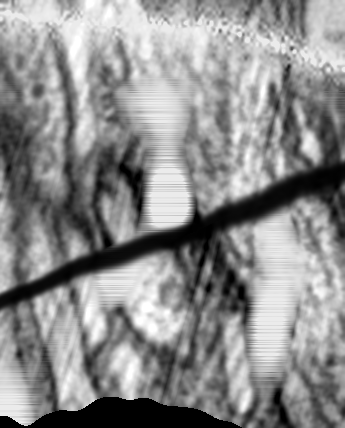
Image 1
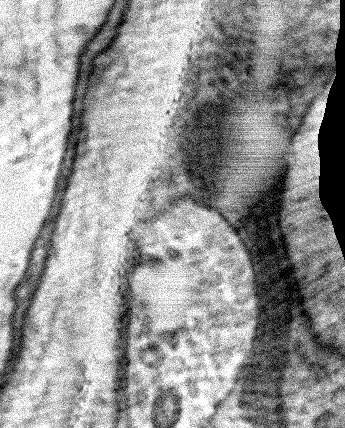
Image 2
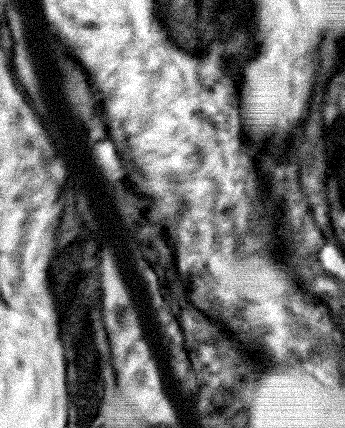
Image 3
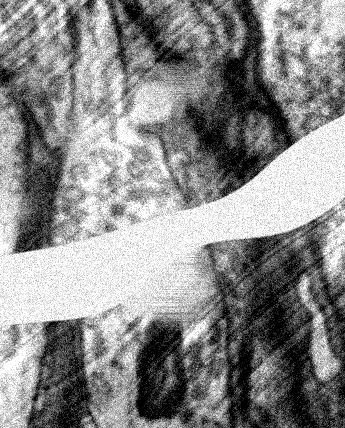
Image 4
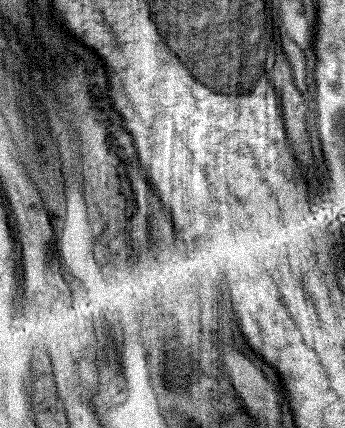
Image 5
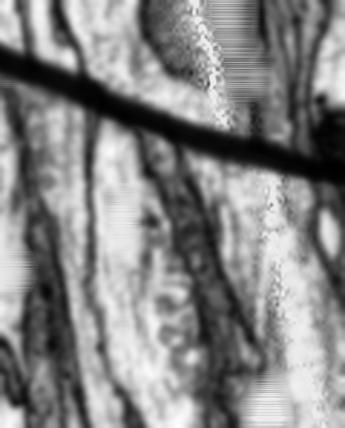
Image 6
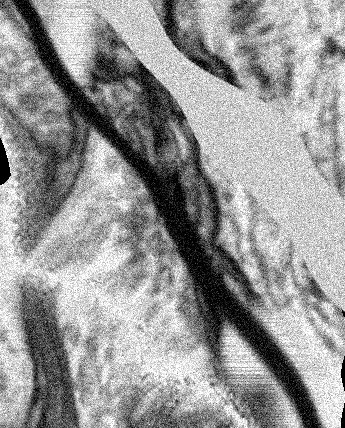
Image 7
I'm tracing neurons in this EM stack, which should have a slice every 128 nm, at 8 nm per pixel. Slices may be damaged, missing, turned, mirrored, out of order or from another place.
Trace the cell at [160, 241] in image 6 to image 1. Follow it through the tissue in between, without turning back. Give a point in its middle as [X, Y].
[154, 292]

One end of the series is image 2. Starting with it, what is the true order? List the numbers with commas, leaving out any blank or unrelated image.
2, 7, 4, 3, 6, 1, 5

